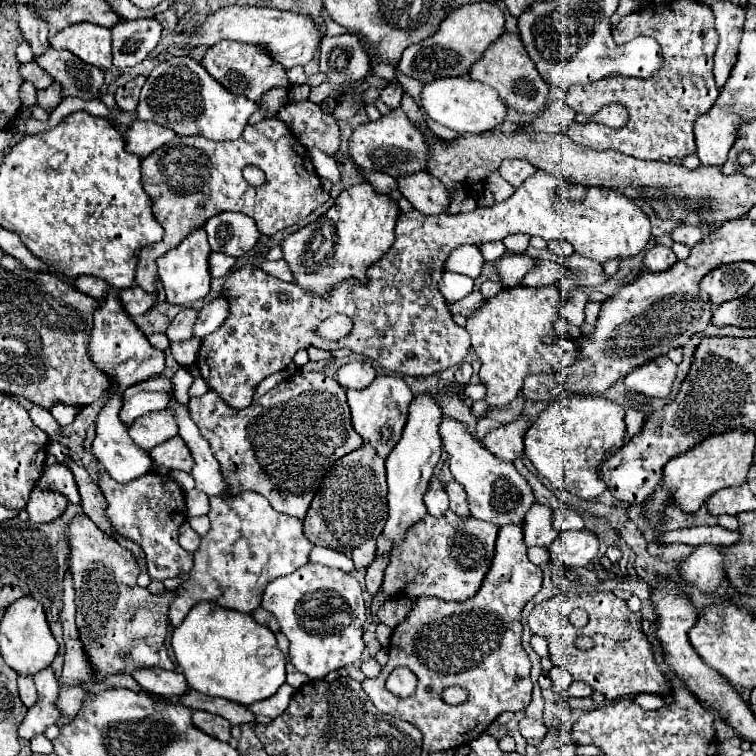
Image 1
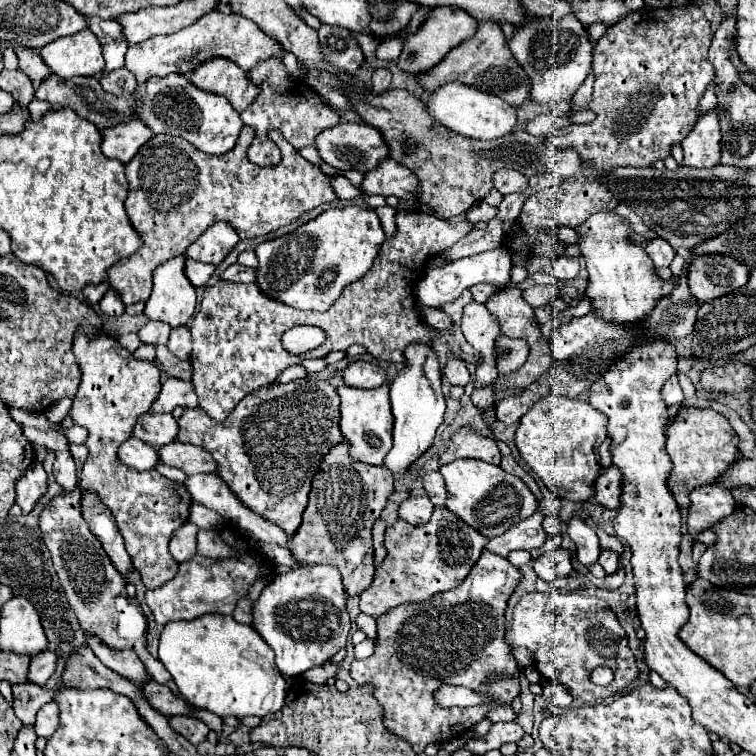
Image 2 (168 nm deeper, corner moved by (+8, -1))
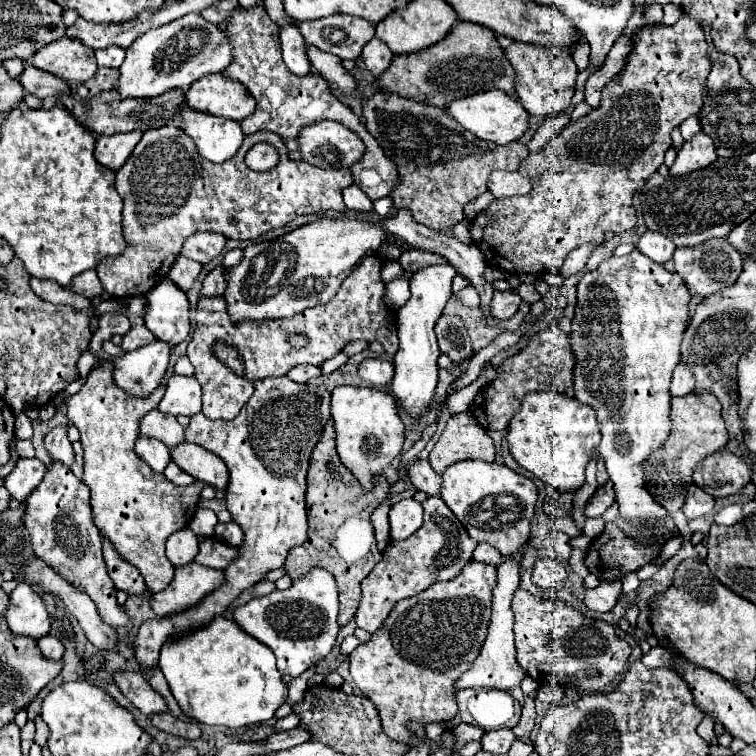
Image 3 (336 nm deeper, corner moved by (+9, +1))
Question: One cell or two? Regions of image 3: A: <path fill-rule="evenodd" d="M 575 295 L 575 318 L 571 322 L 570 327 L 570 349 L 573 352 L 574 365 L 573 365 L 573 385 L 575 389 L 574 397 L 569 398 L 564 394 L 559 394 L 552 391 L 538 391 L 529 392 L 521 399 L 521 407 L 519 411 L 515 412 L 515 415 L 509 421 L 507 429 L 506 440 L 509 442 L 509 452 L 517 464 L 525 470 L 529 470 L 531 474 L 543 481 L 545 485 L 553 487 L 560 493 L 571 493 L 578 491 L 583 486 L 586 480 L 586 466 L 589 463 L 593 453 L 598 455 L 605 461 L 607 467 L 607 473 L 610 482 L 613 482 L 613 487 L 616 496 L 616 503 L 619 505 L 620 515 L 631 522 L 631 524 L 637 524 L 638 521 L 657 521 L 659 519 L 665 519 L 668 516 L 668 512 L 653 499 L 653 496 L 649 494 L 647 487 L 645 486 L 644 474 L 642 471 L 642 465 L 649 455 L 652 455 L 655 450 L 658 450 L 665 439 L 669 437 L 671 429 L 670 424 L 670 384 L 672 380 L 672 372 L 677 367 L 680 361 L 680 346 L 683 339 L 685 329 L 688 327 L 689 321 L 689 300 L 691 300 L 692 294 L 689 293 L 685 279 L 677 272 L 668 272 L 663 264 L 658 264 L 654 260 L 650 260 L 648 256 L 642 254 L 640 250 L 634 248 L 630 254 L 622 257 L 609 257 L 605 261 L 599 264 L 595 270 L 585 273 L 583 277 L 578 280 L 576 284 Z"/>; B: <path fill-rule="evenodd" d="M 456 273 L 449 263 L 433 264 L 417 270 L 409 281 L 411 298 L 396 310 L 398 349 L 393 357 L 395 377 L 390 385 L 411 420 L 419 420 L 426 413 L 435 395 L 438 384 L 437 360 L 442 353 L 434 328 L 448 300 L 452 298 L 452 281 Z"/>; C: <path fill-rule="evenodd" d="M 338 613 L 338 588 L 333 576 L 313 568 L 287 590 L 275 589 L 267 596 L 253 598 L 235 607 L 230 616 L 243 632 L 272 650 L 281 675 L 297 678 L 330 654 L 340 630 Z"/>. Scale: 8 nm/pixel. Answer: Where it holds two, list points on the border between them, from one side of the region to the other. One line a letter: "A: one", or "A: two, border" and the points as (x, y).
A: two, border (574, 396), (595, 412), (596, 422), (601, 435), (599, 443), (595, 448), (596, 452)
B: one
C: one

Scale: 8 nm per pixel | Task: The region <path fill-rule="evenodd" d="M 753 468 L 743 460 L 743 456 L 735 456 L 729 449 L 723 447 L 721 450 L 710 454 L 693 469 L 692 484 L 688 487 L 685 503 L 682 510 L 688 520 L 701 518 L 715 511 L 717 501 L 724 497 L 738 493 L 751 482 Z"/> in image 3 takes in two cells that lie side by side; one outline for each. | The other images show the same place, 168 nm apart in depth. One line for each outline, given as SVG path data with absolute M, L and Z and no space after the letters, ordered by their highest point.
M729 449L710 454L693 469L692 483L716 500L738 493L751 482L753 468Z
M694 483L688 487L686 493L685 503L683 503L682 510L688 520L701 518L715 511L717 501L714 496L710 496L701 488L698 488Z

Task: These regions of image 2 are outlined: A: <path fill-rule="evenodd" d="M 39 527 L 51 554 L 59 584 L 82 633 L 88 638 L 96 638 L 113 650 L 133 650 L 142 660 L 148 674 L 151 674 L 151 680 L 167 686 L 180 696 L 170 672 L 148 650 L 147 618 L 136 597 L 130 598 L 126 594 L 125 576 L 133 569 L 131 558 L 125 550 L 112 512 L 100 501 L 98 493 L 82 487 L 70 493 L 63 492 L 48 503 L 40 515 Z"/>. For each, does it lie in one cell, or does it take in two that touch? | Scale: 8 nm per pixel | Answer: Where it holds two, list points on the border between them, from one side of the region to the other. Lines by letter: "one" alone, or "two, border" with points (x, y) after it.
A: two, border (78, 488), (81, 492), (80, 514), (87, 528), (99, 541), (114, 567), (124, 577)

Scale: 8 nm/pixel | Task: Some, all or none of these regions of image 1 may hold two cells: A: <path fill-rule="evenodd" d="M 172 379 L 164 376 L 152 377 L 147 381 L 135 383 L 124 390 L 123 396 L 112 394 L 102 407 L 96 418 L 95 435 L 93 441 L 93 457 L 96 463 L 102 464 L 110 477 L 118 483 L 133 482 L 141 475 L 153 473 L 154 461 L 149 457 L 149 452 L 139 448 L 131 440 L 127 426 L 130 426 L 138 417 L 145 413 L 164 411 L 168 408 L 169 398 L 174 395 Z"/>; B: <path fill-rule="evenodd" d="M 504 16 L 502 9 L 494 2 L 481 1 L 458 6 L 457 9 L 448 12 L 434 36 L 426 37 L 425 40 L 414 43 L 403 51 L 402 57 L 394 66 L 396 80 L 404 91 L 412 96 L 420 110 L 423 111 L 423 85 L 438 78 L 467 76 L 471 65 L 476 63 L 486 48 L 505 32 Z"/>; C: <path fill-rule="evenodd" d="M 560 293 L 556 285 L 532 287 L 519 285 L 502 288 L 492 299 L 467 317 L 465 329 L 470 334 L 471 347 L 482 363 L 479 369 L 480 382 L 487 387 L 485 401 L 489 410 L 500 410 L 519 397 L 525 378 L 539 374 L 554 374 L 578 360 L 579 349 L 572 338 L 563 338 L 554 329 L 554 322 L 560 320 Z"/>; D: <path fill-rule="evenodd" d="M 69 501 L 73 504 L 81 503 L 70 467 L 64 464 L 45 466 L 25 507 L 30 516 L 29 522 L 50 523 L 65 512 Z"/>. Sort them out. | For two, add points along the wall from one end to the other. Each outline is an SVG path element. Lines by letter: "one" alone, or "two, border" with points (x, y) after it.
A: two, border (123, 396), (118, 415), (119, 419), (126, 426)
B: two, border (398, 63), (397, 67), (404, 74), (413, 76), (423, 84)
C: one
D: two, border (36, 487), (57, 490), (68, 501)

